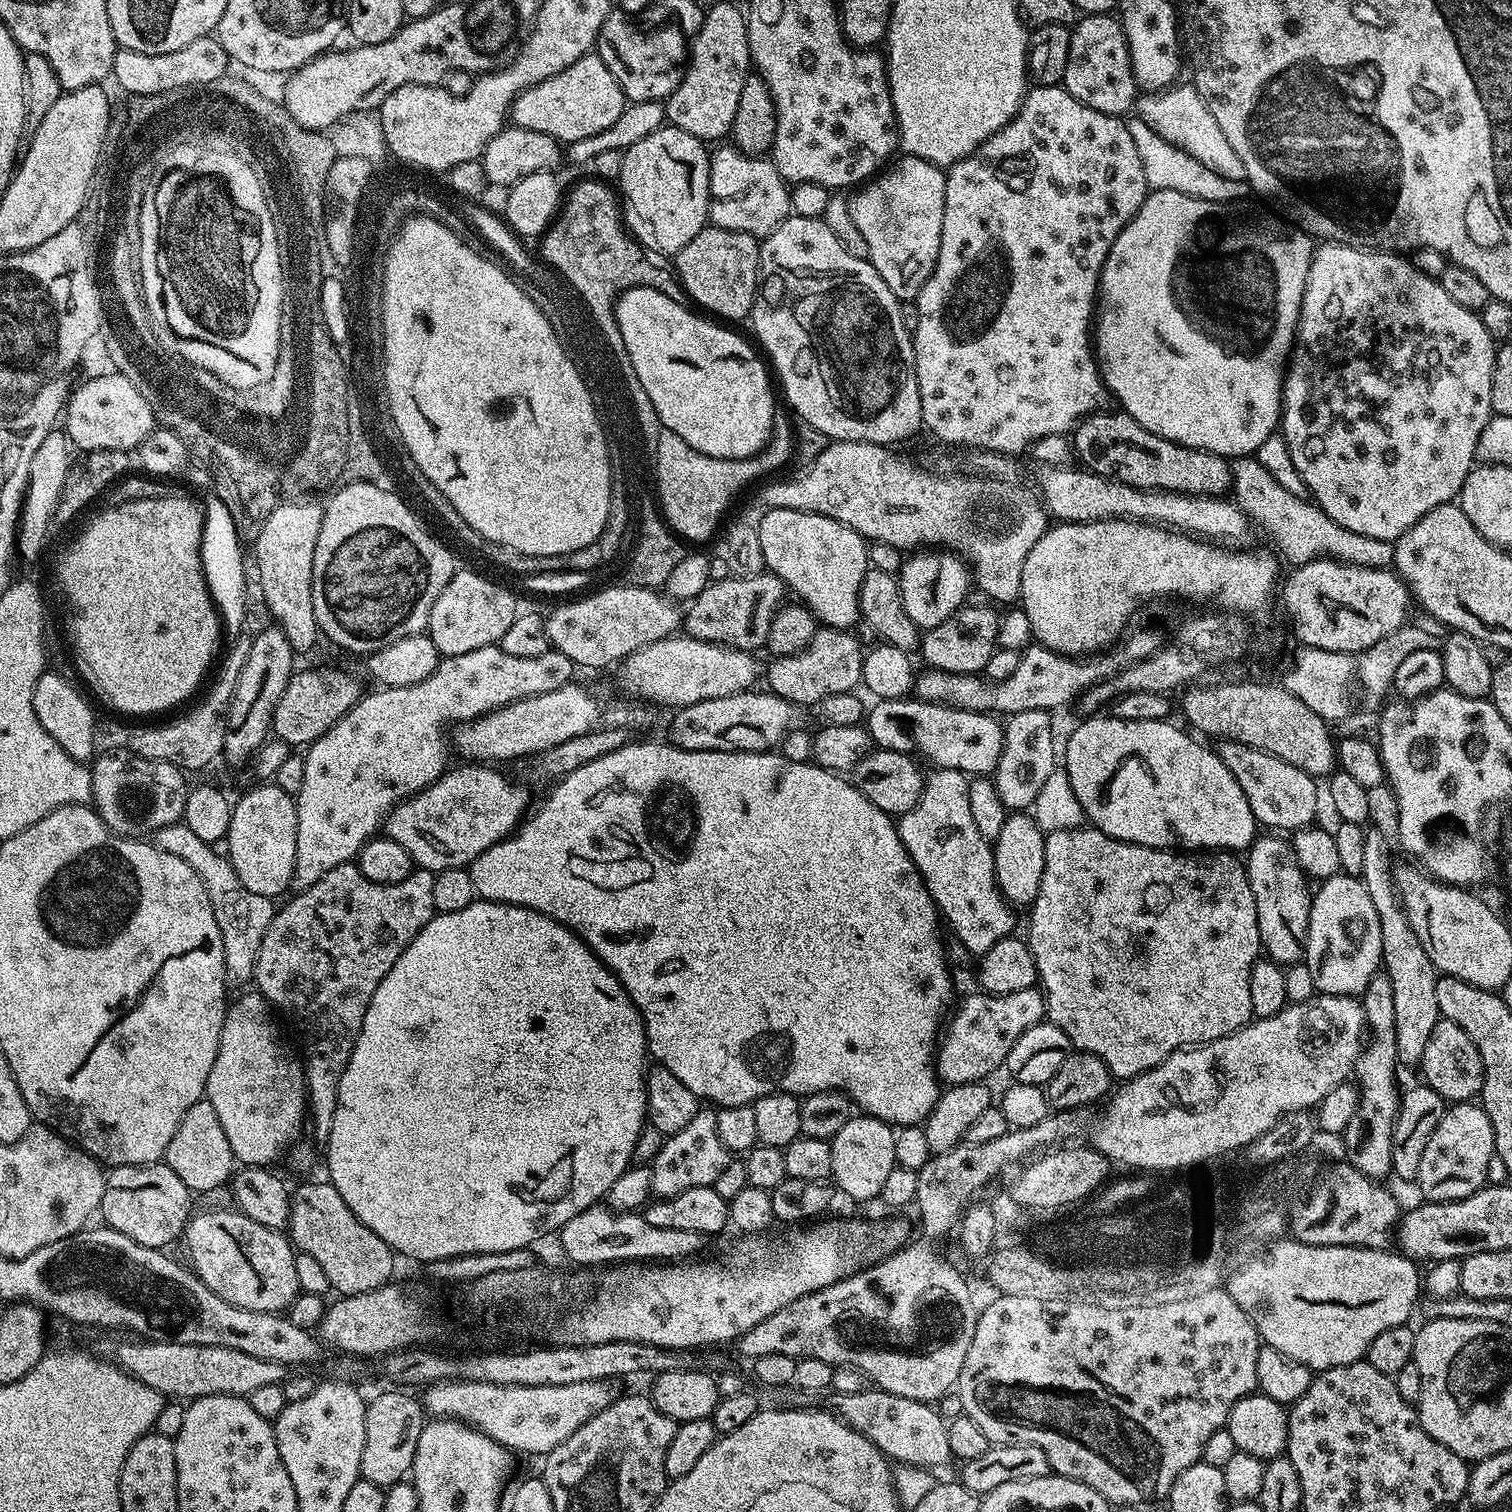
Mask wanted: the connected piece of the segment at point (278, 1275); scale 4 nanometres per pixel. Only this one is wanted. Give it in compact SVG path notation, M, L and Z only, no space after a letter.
M224 1208L217 1212L197 1211L189 1219L182 1245L192 1259L192 1270L203 1284L214 1290L214 1294L234 1306L283 1313L301 1295L298 1273L294 1271L296 1252L291 1239L283 1231L254 1222L254 1218L239 1210L231 1211Z

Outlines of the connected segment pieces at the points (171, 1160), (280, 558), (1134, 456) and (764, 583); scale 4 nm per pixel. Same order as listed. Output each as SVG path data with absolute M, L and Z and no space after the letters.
M207 1098L194 1102L194 1106L186 1110L178 1130L174 1130L174 1138L170 1138L170 1146L166 1146L163 1163L168 1164L182 1182L186 1182L193 1194L212 1192L231 1181L234 1175L232 1164L237 1163L236 1155L230 1150L222 1122L218 1122L218 1114Z
M289 498L277 503L259 525L254 555L262 570L262 589L275 627L282 629L293 650L312 648L318 637L312 597L314 546L320 537L325 505L316 498Z
M1097 410L1091 416L1085 416L1070 436L1075 459L1085 469L1108 476L1111 480L1126 482L1126 486L1155 492L1223 497L1231 489L1232 466L1225 457L1170 442L1146 430L1146 426L1123 410L1104 411Z
M767 570L759 572L754 578L729 575L724 580L711 581L706 590L687 605L682 616L683 631L711 644L725 644L727 648L755 653L756 648L763 649L767 645L770 622L774 622L776 611L785 603L784 595L784 583Z

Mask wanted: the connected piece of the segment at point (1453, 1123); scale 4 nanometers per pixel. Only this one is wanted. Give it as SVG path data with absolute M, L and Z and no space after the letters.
M1456 1102L1445 1111L1442 1122L1438 1122L1438 1126L1434 1126L1434 1134L1430 1134L1430 1142L1426 1142L1426 1150L1422 1150L1422 1162L1418 1162L1418 1174L1414 1181L1415 1187L1420 1187L1420 1192L1425 1201L1428 1202L1454 1202L1455 1200L1465 1200L1470 1198L1470 1194L1474 1194L1479 1188L1488 1184L1488 1167L1490 1166L1490 1158L1496 1155L1496 1143L1494 1142L1494 1126L1490 1126L1490 1118L1486 1114L1486 1110L1476 1102Z

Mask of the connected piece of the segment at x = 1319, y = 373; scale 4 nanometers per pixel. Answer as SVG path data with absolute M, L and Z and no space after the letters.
M1324 242L1321 245L1321 248L1319 245L1313 251L1312 261L1310 262L1310 274L1306 278L1306 286L1302 294L1300 321L1296 327L1296 342L1292 345L1284 374L1284 395L1282 397L1278 428L1284 437L1286 446L1289 448L1290 458L1293 459L1294 467L1298 470L1298 474L1302 476L1302 481L1308 487L1311 499L1317 507L1324 511L1339 527L1345 527L1346 530L1353 531L1354 534L1362 534L1368 538L1395 542L1403 532L1410 530L1410 526L1417 524L1430 510L1455 501L1459 497L1462 482L1466 482L1469 472L1474 467L1478 438L1482 434L1486 422L1491 420L1494 415L1491 408L1491 378L1495 370L1498 344L1497 341L1492 339L1492 335L1486 330L1486 326L1480 321L1477 313L1466 310L1466 306L1458 306L1458 302L1454 302L1454 298L1450 298L1450 294L1446 294L1446 290L1442 290L1439 279L1419 272L1412 264L1411 259L1405 258L1403 255L1397 254L1392 250L1365 250L1363 248L1352 248L1349 244L1337 244L1335 242Z

